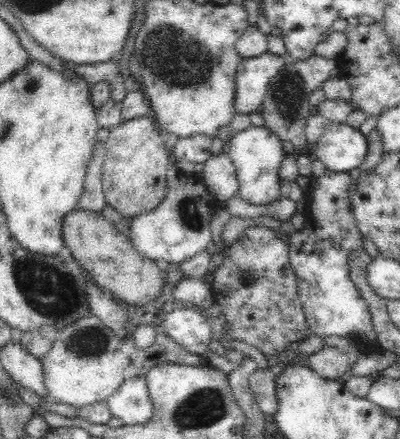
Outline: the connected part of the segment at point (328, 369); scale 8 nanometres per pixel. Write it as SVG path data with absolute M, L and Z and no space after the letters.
M323 345L316 353L305 358L307 366L322 378L334 380L341 378L349 370L349 358L337 347Z

